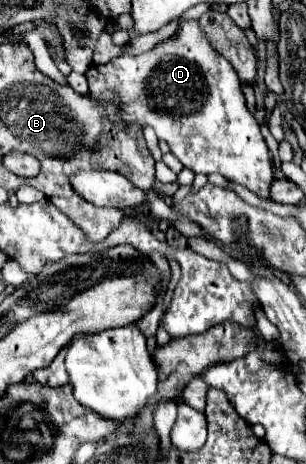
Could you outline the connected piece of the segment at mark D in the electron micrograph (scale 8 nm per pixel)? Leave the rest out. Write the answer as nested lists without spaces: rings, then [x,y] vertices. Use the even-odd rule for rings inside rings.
[[[198,19],[182,21],[172,37],[138,57],[122,55],[106,65],[92,65],[86,79],[90,95],[104,107],[110,121],[152,127],[184,167],[204,175],[220,173],[268,197],[274,173],[260,125],[246,109],[234,67],[210,45]],[[104,93],[112,95],[104,99]]]

